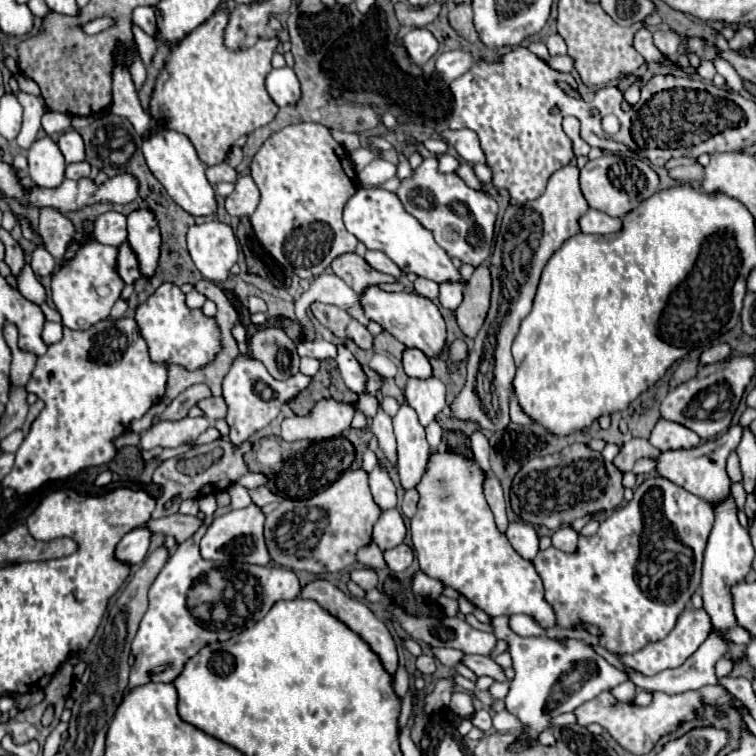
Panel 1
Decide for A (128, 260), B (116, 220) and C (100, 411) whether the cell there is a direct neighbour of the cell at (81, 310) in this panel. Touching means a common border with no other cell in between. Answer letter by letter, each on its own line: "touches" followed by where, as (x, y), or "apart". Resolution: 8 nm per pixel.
A: touches (117, 269)
B: touches (103, 243)
C: touches (86, 328)

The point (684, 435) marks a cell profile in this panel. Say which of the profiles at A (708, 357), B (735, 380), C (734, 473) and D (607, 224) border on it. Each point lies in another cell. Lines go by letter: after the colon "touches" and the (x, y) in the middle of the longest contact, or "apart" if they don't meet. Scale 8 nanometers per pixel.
A: apart
B: touches (685, 426)
C: apart
D: apart

